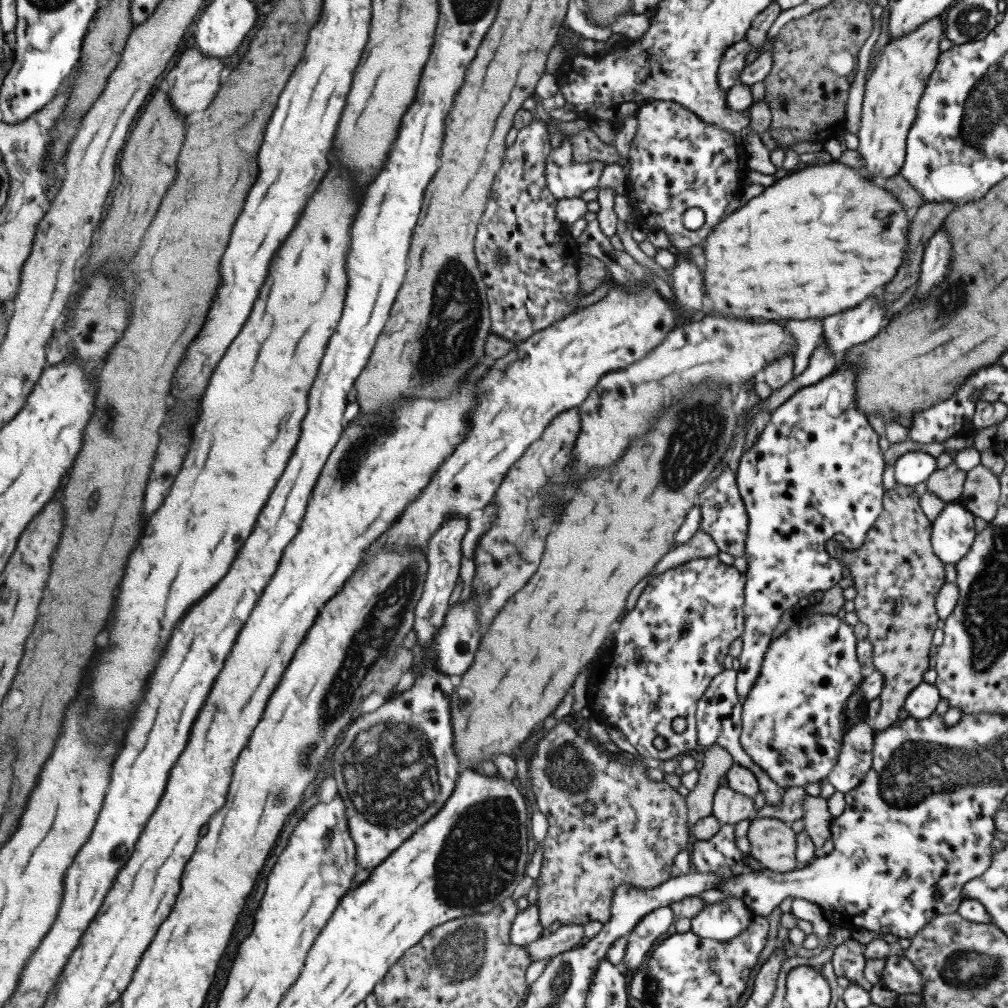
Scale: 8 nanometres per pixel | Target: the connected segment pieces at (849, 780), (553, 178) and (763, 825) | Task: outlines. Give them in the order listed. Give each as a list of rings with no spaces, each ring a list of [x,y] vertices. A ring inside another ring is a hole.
[[[866,720],[856,722],[844,732],[835,764],[824,780],[837,792],[853,790],[871,768],[873,734]]]
[[[565,137],[557,148],[550,149],[545,157],[544,177],[547,190],[557,199],[568,199],[579,197],[582,192],[597,187],[599,175],[605,166],[604,162],[593,159],[586,163],[571,163],[571,139]]]
[[[759,818],[750,820],[746,837],[749,852],[762,869],[777,873],[788,873],[798,869],[794,852],[796,835],[789,824],[776,818]]]

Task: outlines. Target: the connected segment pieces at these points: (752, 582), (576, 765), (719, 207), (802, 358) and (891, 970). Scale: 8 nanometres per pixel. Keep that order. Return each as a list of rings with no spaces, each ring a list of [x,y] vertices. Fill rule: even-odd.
[[[845,363],[837,364],[832,371],[824,377],[821,377],[812,386],[799,388],[794,394],[783,402],[773,413],[770,414],[769,422],[765,424],[765,428],[759,434],[759,438],[755,440],[752,448],[741,454],[739,458],[739,466],[734,475],[734,481],[743,501],[746,515],[748,519],[747,538],[744,540],[744,557],[746,560],[746,570],[744,576],[743,589],[743,630],[741,633],[742,647],[737,658],[739,662],[739,670],[736,671],[736,694],[739,699],[744,699],[744,696],[750,691],[754,680],[759,675],[761,664],[764,657],[764,652],[767,650],[771,640],[771,633],[777,626],[780,616],[786,611],[791,610],[792,606],[799,598],[817,592],[817,590],[825,591],[839,582],[841,578],[841,568],[843,565],[828,553],[825,544],[835,542],[842,546],[846,551],[855,550],[865,539],[865,534],[872,530],[875,518],[878,518],[882,509],[882,496],[884,488],[881,485],[881,473],[884,471],[883,456],[881,450],[877,446],[877,435],[869,426],[866,416],[861,414],[860,410],[855,406],[855,385],[856,374],[858,372]]]
[[[563,722],[555,724],[537,742],[531,754],[528,767],[531,790],[537,811],[544,814],[548,822],[545,838],[541,842],[539,877],[534,880],[538,921],[545,931],[554,922],[583,926],[591,920],[597,920],[605,924],[610,919],[609,905],[617,886],[629,885],[641,890],[656,888],[670,878],[675,854],[689,846],[684,797],[663,781],[647,779],[647,768],[641,763],[629,767],[618,763],[615,757],[603,745],[593,745],[592,737],[579,737],[577,730]],[[585,801],[593,802],[593,815],[585,815],[581,811]]]
[[[654,100],[641,104],[634,114],[634,117],[637,121],[637,128],[634,132],[633,138],[631,139],[628,150],[628,164],[630,166],[630,170],[628,172],[628,186],[630,187],[630,190],[626,196],[628,205],[632,209],[631,216],[633,219],[633,227],[641,227],[643,230],[646,230],[646,232],[663,230],[669,239],[671,250],[677,254],[683,254],[684,252],[687,252],[691,246],[701,244],[703,242],[704,238],[710,233],[712,228],[721,220],[725,206],[731,202],[731,198],[738,195],[739,189],[745,184],[744,174],[747,167],[745,165],[746,161],[744,160],[743,144],[745,144],[747,140],[741,138],[738,133],[731,133],[727,130],[719,128],[718,126],[714,126],[714,124],[705,124],[692,112],[689,112],[682,106],[679,106],[677,103],[671,101]],[[687,208],[699,208],[699,210],[701,210],[704,214],[704,222],[696,230],[689,230],[683,226],[683,223],[681,223],[681,215],[684,210],[687,210]]]
[[[806,318],[805,320],[781,319],[778,323],[796,340],[793,355],[792,376],[797,376],[808,365],[809,357],[820,341],[820,320],[822,318]]]
[[[893,952],[884,959],[884,967],[881,971],[879,983],[886,989],[900,994],[920,994],[922,978],[911,961],[905,957],[897,956]]]

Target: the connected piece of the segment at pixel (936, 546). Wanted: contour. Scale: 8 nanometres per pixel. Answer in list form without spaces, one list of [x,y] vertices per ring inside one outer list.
[[[959,501],[945,503],[930,530],[930,545],[933,554],[945,565],[959,562],[976,536],[974,514]]]

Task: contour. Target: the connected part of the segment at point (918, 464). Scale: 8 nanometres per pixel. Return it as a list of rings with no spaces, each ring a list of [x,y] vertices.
[[[905,452],[893,464],[894,480],[905,486],[925,483],[935,470],[935,458],[925,452]]]

